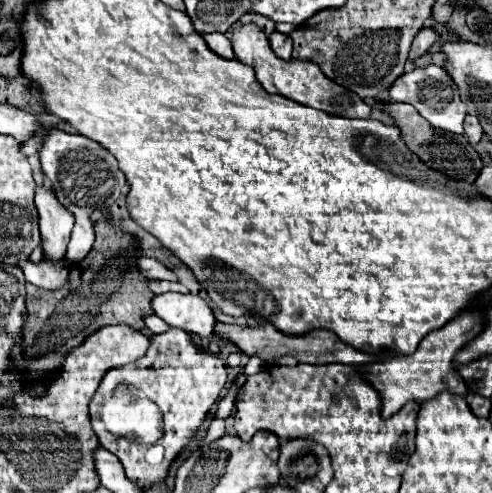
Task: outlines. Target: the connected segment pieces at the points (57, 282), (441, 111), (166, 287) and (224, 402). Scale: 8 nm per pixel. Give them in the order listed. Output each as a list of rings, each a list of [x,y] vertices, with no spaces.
[[[20,261],[18,267],[24,271],[26,281],[34,283],[42,289],[56,291],[62,285],[68,283],[68,265],[56,265],[52,261],[40,261],[40,263],[30,263],[30,261]]]
[[[426,65],[426,67],[414,69],[410,73],[404,73],[390,87],[390,101],[410,103],[434,127],[438,127],[442,131],[450,131],[450,133],[462,133],[462,123],[466,117],[466,105],[462,103],[458,87],[452,81],[452,77],[444,71],[444,67]]]
[[[150,279],[148,287],[158,295],[158,293],[166,293],[166,291],[178,291],[178,293],[188,293],[188,289],[180,283],[174,281],[160,281],[160,279]]]
[[[238,379],[232,381],[232,385],[226,389],[226,395],[218,401],[216,405],[216,413],[212,419],[228,419],[232,415],[232,409],[234,409],[234,399],[236,399],[236,391],[238,391]]]

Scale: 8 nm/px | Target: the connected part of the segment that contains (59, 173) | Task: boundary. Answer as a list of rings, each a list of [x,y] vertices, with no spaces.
[[[48,129],[38,139],[40,139],[38,155],[40,155],[42,171],[50,179],[52,191],[58,197],[58,201],[76,217],[76,225],[74,225],[74,231],[68,243],[68,253],[66,253],[66,261],[76,263],[76,261],[82,261],[94,245],[94,229],[92,229],[92,223],[88,221],[90,215],[94,211],[100,211],[112,205],[120,197],[122,187],[126,185],[126,179],[124,179],[124,173],[118,169],[116,159],[92,139],[86,139],[76,133],[66,133],[60,129]]]

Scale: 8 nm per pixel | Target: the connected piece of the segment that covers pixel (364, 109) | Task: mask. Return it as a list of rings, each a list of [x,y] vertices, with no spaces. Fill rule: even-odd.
[[[242,23],[238,27],[232,27],[230,31],[230,41],[232,41],[232,49],[238,61],[244,61],[246,65],[250,65],[256,73],[256,79],[262,83],[262,87],[268,93],[278,93],[284,95],[296,103],[326,111],[330,115],[340,115],[340,117],[362,117],[368,119],[372,107],[362,101],[356,93],[344,89],[342,85],[336,85],[334,81],[330,81],[328,77],[324,77],[324,73],[320,71],[320,67],[312,61],[300,61],[300,59],[290,59],[284,61],[280,57],[276,57],[276,53],[270,47],[268,35],[256,25],[256,23]]]

